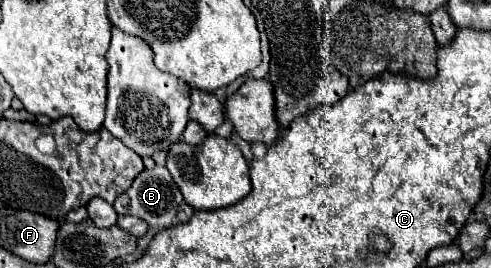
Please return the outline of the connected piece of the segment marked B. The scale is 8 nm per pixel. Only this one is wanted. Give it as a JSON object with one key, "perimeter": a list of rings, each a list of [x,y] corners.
{"perimeter":[[[154,166],[152,170],[142,170],[134,184],[130,186],[130,190],[126,190],[124,194],[120,194],[114,202],[114,210],[118,214],[130,214],[130,216],[138,216],[142,218],[150,230],[158,232],[162,228],[174,226],[176,224],[176,208],[182,204],[182,194],[176,186],[176,182],[172,180],[170,172],[164,166]]]}

